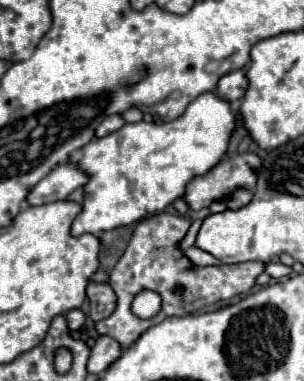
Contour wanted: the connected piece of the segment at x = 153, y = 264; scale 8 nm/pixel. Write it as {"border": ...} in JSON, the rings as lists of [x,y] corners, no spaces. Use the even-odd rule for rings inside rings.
{"border":[[[159,213],[159,215],[147,217],[137,223],[133,237],[131,237],[125,253],[113,267],[111,279],[109,279],[109,285],[117,295],[117,311],[113,311],[113,315],[95,323],[95,329],[99,335],[109,335],[109,337],[117,339],[123,349],[127,349],[149,327],[161,323],[163,319],[195,313],[197,309],[201,309],[209,303],[247,293],[255,285],[257,275],[263,273],[263,267],[265,267],[261,261],[197,267],[179,247],[179,243],[185,239],[189,227],[191,227],[189,217],[171,215],[171,213]],[[145,289],[161,295],[161,311],[151,319],[139,319],[131,311],[131,303],[133,303],[135,295],[139,295]]]}

